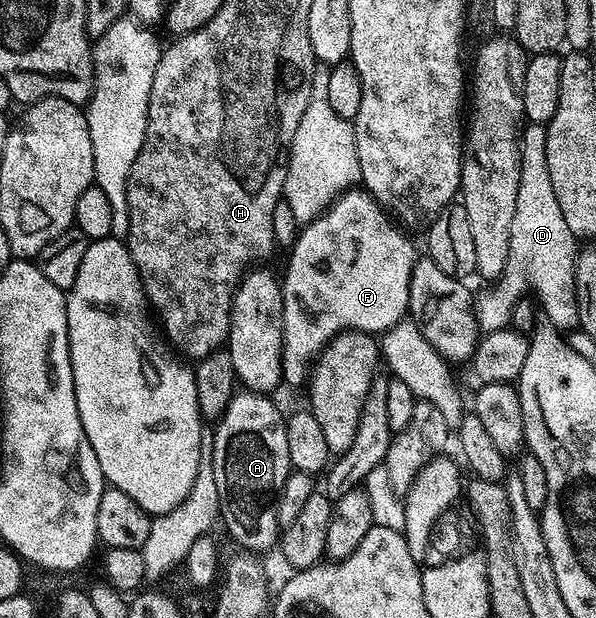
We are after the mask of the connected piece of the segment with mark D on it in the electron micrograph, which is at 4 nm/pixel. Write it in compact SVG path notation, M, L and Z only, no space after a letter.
M540 124L523 127L520 140L520 175L518 176L518 204L514 208L514 220L510 224L510 244L508 248L518 248L522 256L530 260L528 285L543 317L551 326L561 332L572 332L580 325L578 300L576 299L576 256L578 239L566 225L558 196L554 196L554 184L550 184L550 168L546 168L546 129Z

